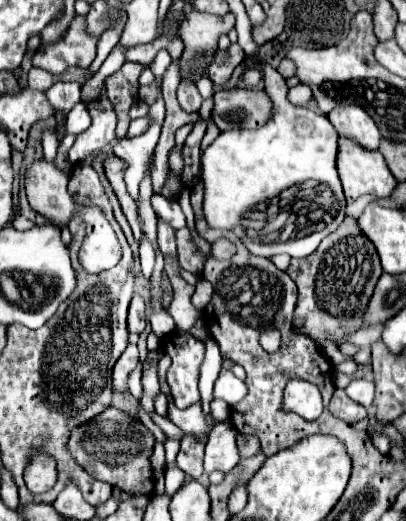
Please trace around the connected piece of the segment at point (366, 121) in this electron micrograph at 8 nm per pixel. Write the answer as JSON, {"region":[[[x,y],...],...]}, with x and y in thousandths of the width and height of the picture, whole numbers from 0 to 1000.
{"region":[[[887,200],[823,207],[808,219],[808,226],[833,257],[882,273],[897,284],[911,284],[911,288],[931,284],[936,253],[926,246],[926,234],[906,223],[906,215],[897,215],[897,207],[887,207]]]}

